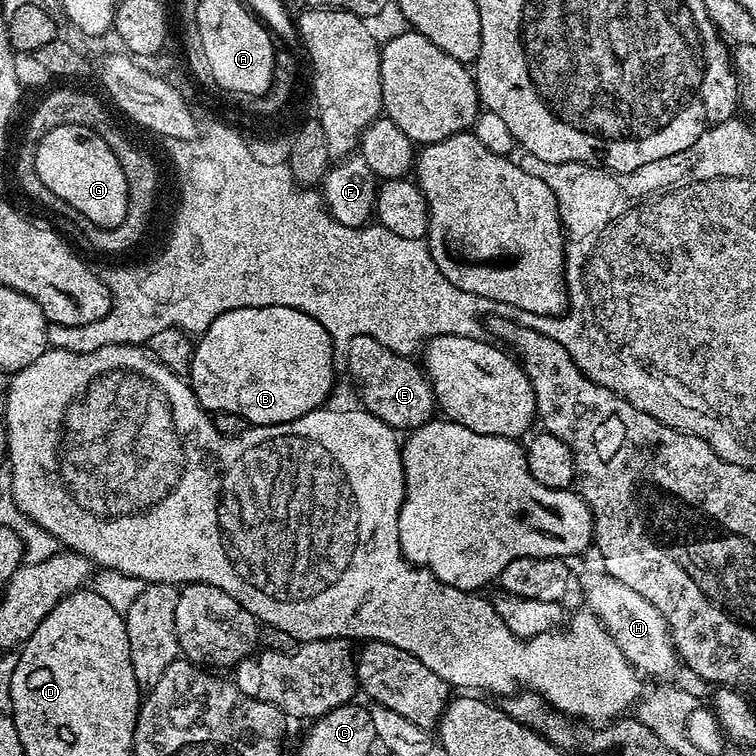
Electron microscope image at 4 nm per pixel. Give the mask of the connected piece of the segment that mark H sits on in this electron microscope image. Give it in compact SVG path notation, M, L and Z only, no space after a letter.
M603 570L592 572L584 580L584 600L587 611L595 614L606 626L606 630L626 654L626 658L632 663L637 673L650 676L668 676L678 668L678 655L675 645L672 644L672 636L668 632L668 624L658 614L642 594L635 590L630 590L630 586L625 586L618 582L618 578L608 575Z

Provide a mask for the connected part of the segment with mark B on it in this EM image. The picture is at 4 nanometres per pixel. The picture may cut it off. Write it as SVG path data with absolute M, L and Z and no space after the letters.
M266 306L265 308L239 308L230 310L218 318L214 318L211 326L195 341L192 350L192 367L190 369L190 383L192 393L198 398L198 402L204 407L204 411L213 414L215 412L229 412L248 420L249 425L257 424L285 424L294 418L302 418L308 412L321 407L324 400L332 392L332 368L334 369L334 349L328 332L310 314L302 310L294 310L286 306Z

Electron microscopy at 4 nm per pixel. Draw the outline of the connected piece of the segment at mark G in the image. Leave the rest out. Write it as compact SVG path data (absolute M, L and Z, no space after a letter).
M84 123L61 124L45 134L36 147L34 170L41 185L56 195L57 201L69 204L80 216L85 216L96 228L112 229L126 218L128 179L110 145L100 137L95 127Z

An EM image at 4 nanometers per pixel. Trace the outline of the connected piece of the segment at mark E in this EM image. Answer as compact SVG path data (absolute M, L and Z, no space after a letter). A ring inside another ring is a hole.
M355 336L348 347L346 371L360 391L359 403L393 430L415 430L433 419L438 405L432 383L415 359L398 354L369 336ZM433 411L433 412L432 412Z

